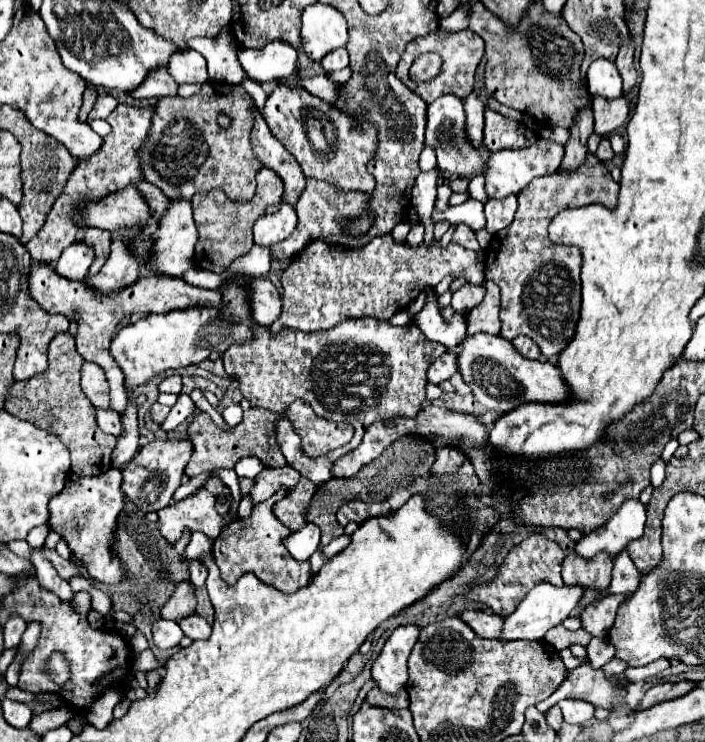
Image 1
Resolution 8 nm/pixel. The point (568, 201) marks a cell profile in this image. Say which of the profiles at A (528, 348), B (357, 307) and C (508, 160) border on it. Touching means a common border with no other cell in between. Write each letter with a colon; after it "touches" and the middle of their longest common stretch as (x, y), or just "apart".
A: touches (532, 340)
B: touches (483, 267)
C: touches (535, 178)

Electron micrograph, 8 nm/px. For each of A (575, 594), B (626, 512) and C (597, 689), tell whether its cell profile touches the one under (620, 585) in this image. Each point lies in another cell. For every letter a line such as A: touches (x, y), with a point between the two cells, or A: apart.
A: apart
B: touches (618, 553)
C: apart

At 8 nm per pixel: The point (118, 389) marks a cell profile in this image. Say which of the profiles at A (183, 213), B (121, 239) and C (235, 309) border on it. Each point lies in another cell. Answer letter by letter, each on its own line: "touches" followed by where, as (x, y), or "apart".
A: touches (160, 273)
B: touches (112, 292)
C: touches (191, 307)

